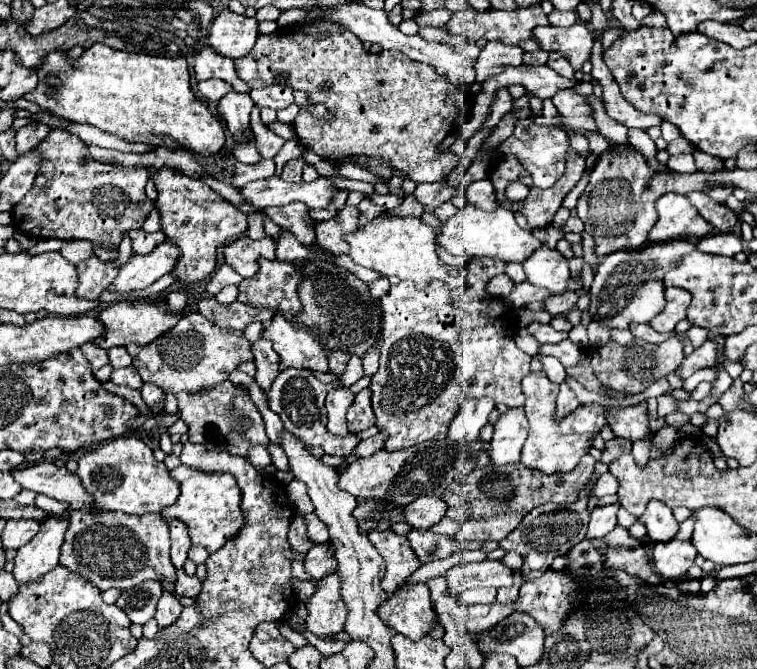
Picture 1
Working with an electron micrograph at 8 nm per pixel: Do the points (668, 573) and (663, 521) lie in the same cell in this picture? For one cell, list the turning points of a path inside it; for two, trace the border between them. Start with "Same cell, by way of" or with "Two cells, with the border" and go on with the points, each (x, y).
Two cells, with the border (651, 543), (670, 541), (677, 534), (680, 524)

